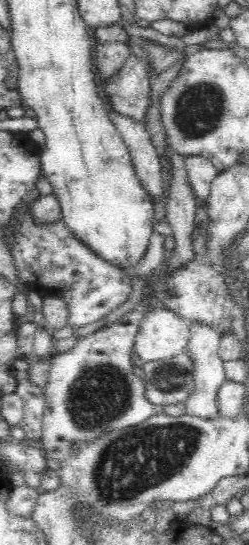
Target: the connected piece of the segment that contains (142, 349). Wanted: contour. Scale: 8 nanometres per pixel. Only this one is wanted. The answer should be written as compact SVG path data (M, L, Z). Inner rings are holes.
M155 307L139 326L135 353L139 364L172 360L187 349L189 323L170 309Z

